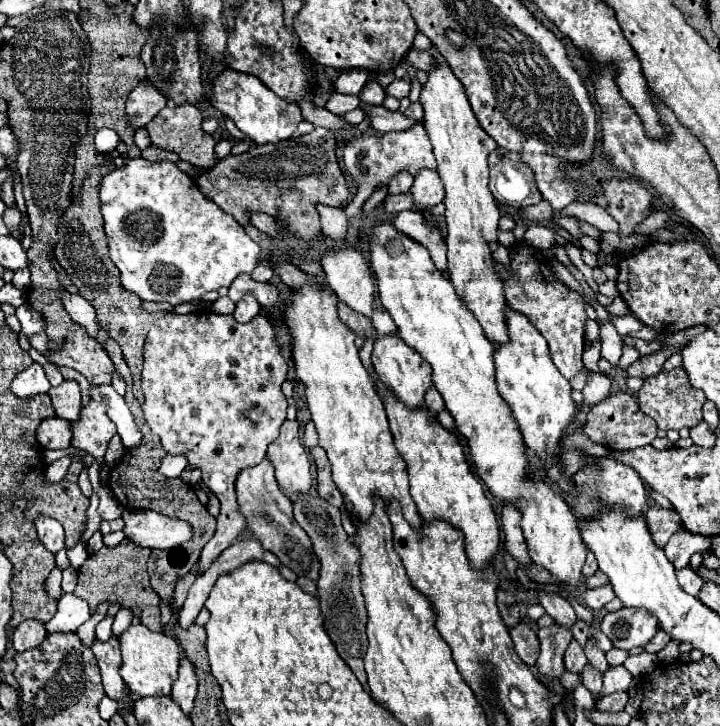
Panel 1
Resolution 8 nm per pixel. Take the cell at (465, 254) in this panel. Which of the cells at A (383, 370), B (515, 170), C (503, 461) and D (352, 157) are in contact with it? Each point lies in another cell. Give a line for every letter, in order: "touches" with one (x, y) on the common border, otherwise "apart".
A: apart
B: touches (488, 177)
C: touches (471, 311)
D: touches (431, 144)

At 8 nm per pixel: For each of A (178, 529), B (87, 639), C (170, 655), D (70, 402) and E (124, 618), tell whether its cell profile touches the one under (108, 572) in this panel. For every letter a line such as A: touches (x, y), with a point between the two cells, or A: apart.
A: touches (137, 544)
B: touches (99, 604)
C: touches (149, 628)
D: apart
E: touches (128, 608)

